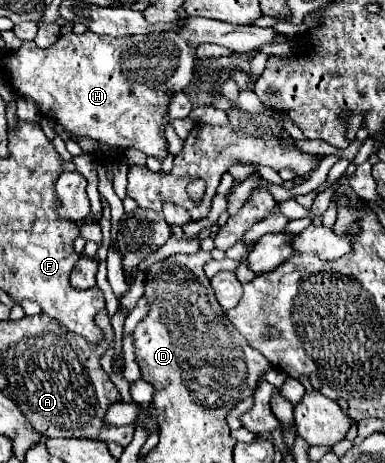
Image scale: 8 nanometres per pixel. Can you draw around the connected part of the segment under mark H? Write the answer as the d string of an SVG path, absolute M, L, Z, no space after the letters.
M184 18L180 30L154 32L146 36L128 36L128 38L106 38L98 36L90 30L84 34L66 34L60 36L52 46L38 48L34 42L24 42L18 50L18 74L16 74L16 90L20 96L32 98L42 114L54 118L70 136L92 138L108 148L136 148L146 156L154 156L158 160L166 158L166 136L164 128L168 120L164 118L168 112L170 98L184 90L194 78L196 48L200 44L220 44L230 48L232 52L252 52L266 44L270 44L278 34L272 28L258 26L236 26L218 20L206 18Z

